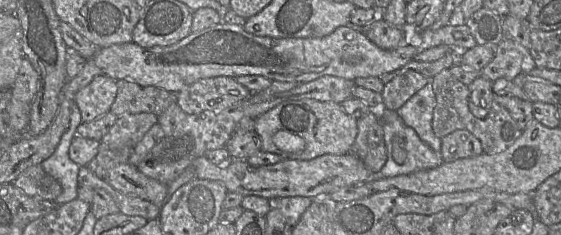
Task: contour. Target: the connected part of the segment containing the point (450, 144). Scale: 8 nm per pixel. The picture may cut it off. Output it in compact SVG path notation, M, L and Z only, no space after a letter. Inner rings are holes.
M459 129L441 138L440 154L443 161L480 155L483 152L481 142L468 130Z

